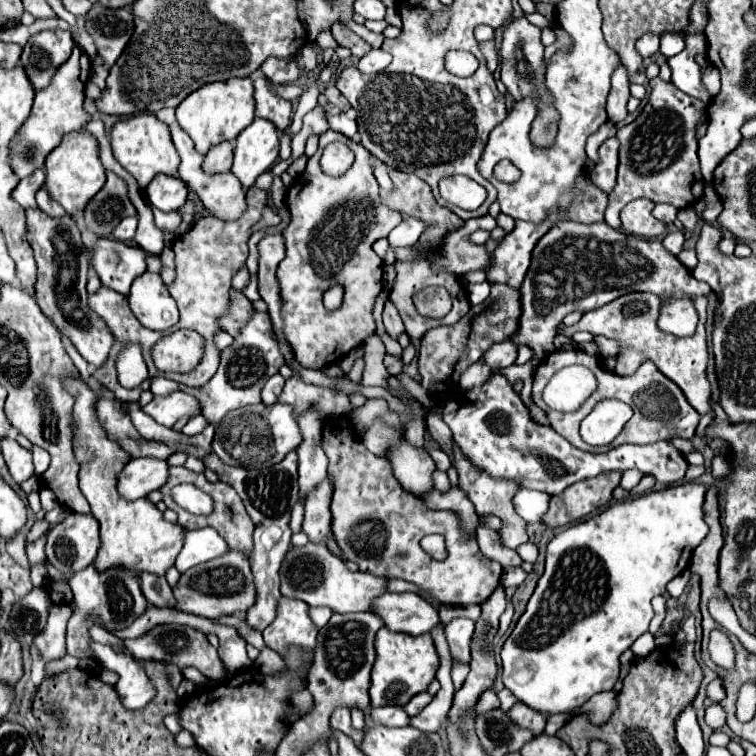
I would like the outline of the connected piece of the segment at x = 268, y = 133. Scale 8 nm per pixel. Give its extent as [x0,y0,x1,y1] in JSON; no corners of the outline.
[232,119,282,187]

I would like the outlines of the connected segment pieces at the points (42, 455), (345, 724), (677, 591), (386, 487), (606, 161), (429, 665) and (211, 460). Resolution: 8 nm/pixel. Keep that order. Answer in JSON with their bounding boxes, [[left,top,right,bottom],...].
[[32,447,50,475],[330,707,364,747],[666,569,691,598],[324,417,502,605],[590,137,620,193],[368,627,440,705],[202,451,298,631]]

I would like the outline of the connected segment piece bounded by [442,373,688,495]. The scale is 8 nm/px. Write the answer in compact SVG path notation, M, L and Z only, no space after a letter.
M494 373L492 379L486 385L476 387L476 389L468 391L468 393L458 393L454 399L444 403L442 419L452 429L454 441L460 445L462 451L466 451L466 457L474 465L478 465L482 471L486 471L492 477L506 477L506 479L514 479L514 481L534 483L534 485L522 485L522 487L534 487L536 491L544 491L548 495L558 495L566 487L570 487L572 483L596 477L600 473L628 471L628 469L638 469L644 475L652 475L662 485L672 485L672 483L682 481L682 477L684 477L684 473L688 469L688 463L684 461L682 453L678 449L674 449L668 441L658 441L658 443L652 443L652 445L620 445L620 447L614 447L608 453L600 453L600 455L584 453L584 451L572 447L552 427L540 425L540 423L536 423L530 417L530 411L522 403L520 395L514 393L510 383L500 373Z

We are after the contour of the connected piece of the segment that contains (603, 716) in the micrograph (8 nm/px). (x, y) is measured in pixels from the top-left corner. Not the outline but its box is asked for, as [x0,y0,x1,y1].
[580,691,616,725]

